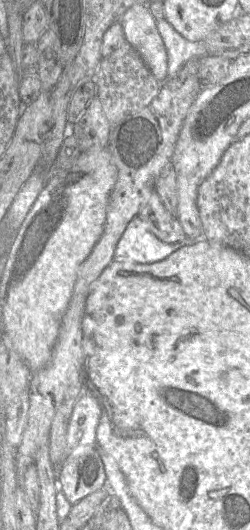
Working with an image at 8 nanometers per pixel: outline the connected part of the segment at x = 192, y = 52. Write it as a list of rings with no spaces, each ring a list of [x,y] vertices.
[[[166,19],[157,21],[157,29],[167,52],[167,80],[176,77],[189,59],[205,55],[201,43],[188,42]]]

